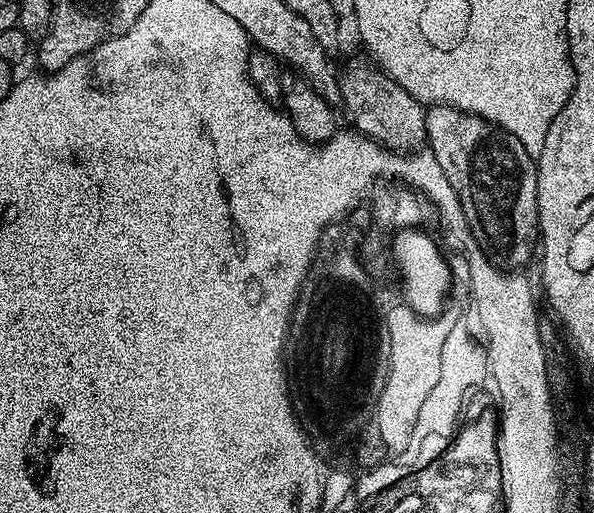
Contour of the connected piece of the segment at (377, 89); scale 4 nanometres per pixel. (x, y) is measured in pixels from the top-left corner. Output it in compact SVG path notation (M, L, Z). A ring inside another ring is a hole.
M377 64L354 65L346 74L341 74L340 101L346 104L350 117L354 120L353 128L370 140L378 142L379 145L391 151L414 151L419 148L418 144L426 141L426 109L421 101L417 101L400 83L393 81L387 73L383 73Z

